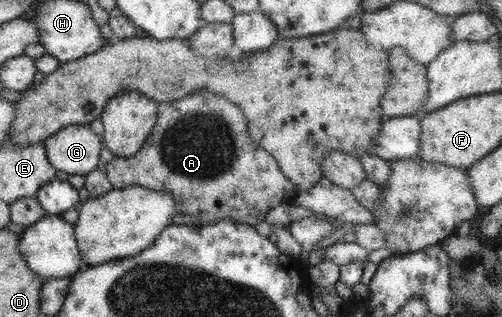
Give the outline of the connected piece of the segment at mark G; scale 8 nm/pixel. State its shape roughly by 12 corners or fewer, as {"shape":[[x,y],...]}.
{"shape":[[71,125],[43,141],[47,160],[68,175],[97,168],[102,138]]}

